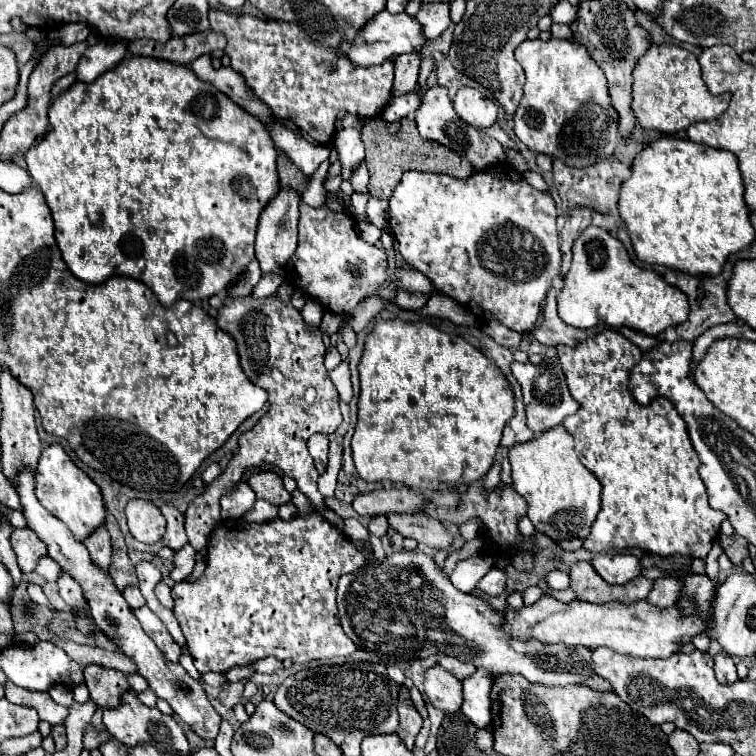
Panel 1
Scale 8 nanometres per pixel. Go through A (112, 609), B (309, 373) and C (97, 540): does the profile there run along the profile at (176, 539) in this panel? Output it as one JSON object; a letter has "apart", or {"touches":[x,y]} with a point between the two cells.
{"A":"apart","B":{"touches":[185,529]},"C":"apart"}

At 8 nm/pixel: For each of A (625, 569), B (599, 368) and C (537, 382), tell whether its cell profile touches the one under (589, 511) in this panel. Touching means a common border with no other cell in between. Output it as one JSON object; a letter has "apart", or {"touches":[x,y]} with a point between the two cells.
{"A":"apart","B":{"touches":[591,472]},"C":{"touches":[549,429]}}

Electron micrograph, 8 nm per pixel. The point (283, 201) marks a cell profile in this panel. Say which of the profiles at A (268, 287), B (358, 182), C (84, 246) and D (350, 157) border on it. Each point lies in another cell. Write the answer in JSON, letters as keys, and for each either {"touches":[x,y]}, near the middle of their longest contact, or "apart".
{"A":{"touches":[274,273]},"B":"apart","C":{"touches":[258,220]},"D":"apart"}

